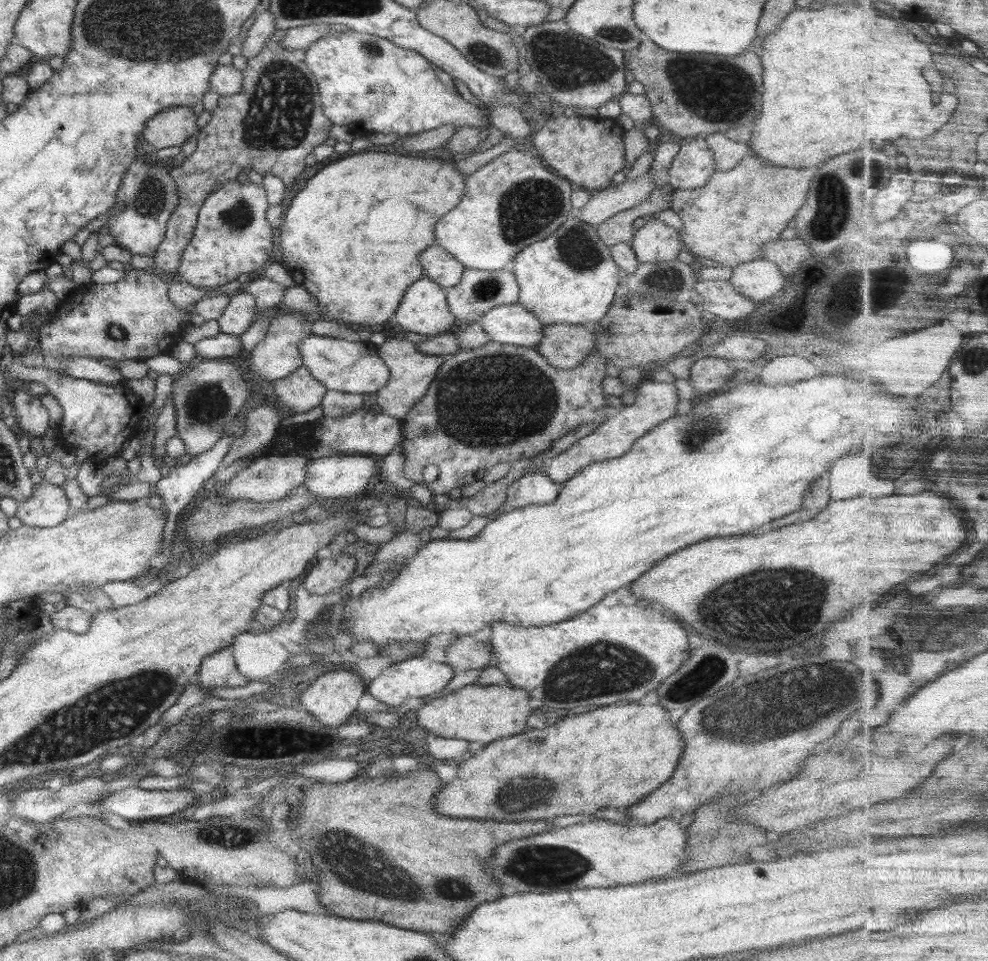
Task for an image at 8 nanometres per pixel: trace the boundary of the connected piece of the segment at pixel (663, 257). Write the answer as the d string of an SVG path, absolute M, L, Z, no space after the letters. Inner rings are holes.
M646 217L646 223L635 230L630 244L640 263L665 262L678 259L684 244L674 227L660 219Z

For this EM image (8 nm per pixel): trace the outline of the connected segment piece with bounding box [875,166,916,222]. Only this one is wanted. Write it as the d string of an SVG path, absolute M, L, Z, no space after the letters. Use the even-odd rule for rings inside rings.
M900 166L900 170L896 170L896 176L890 178L887 187L876 197L875 212L880 222L892 220L904 210L904 206L912 200L914 186L916 178Z

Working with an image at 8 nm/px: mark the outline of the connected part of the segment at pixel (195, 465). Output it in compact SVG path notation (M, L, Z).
M231 434L218 439L214 446L192 457L178 467L172 467L170 474L162 477L155 485L168 512L180 514L182 509L194 498L194 494L221 467L221 460L234 442Z

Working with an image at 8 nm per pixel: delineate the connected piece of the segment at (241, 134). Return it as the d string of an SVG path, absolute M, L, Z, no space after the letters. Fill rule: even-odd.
M276 33L273 34L273 36L270 37L270 40L266 43L266 46L262 49L262 52L259 52L253 58L248 58L247 68L242 71L243 85L240 89L240 92L228 96L221 96L219 98L217 107L211 111L212 117L210 118L210 121L199 131L196 142L196 150L194 153L192 153L192 155L190 155L190 157L186 157L184 159L184 162L182 162L182 165L180 167L172 169L172 172L170 174L171 177L175 180L175 184L177 185L177 191L179 192L179 201L176 205L176 208L172 211L170 218L168 219L164 238L162 239L162 242L157 246L157 251L153 257L155 266L163 271L161 277L174 277L176 274L178 274L177 268L179 267L180 261L182 260L182 252L184 252L186 245L192 238L195 226L197 225L197 218L201 206L204 204L204 201L210 192L214 192L216 189L220 188L222 184L227 182L227 180L236 178L238 174L242 174L242 172L249 173L251 170L255 170L262 176L277 176L283 180L285 187L291 187L292 183L294 182L294 178L296 178L296 176L298 176L298 174L300 174L305 169L306 156L308 156L308 154L312 154L314 148L316 148L316 146L319 144L326 143L326 139L329 137L328 133L330 132L330 128L333 124L326 118L326 116L324 116L320 91L317 86L315 76L312 75L312 72L310 72L310 70L308 70L308 66L304 64L305 52L301 50L287 51L281 45L282 37L284 36L281 33L279 35Z

